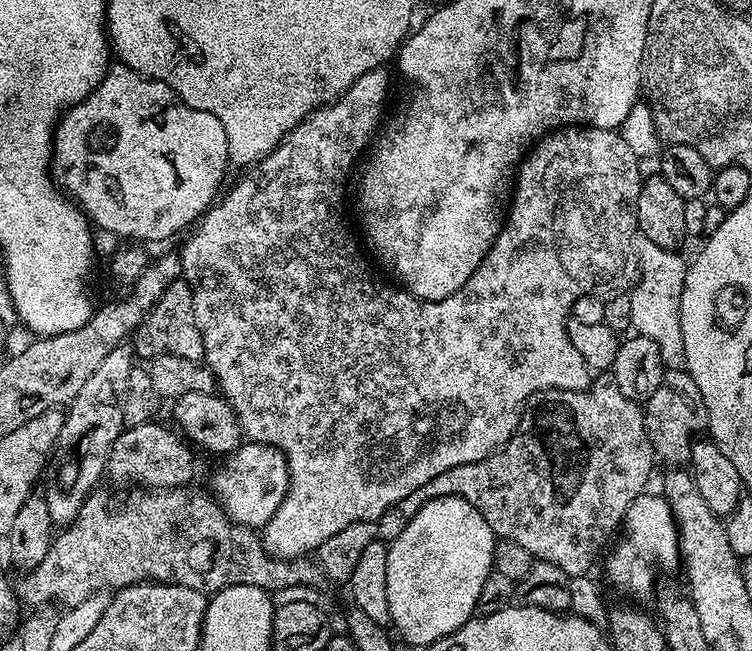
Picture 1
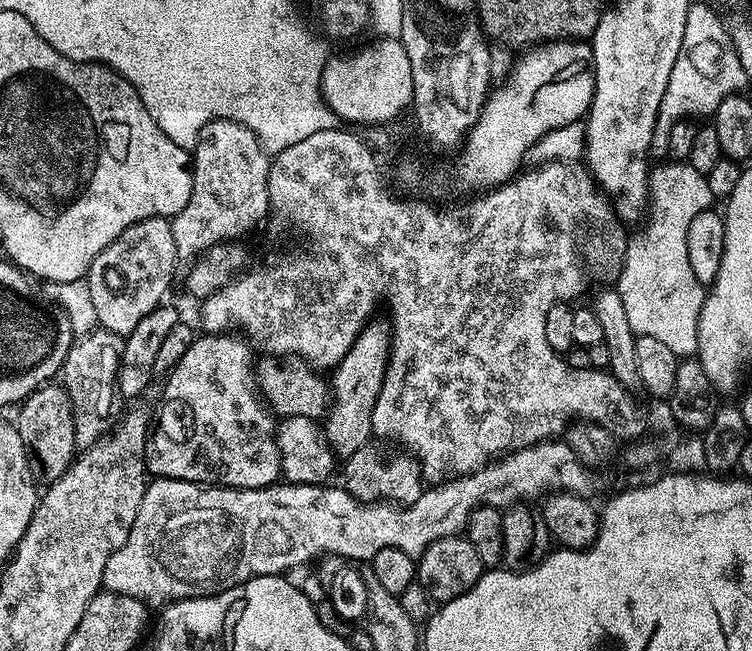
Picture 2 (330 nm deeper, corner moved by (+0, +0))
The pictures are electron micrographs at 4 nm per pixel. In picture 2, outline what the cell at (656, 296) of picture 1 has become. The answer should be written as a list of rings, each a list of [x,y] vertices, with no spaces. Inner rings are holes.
[[[669,159],[667,163],[657,168],[655,165],[649,171],[648,226],[636,242],[629,243],[614,287],[622,298],[632,332],[664,343],[678,358],[692,358],[698,350],[698,318],[702,314],[706,288],[694,278],[690,257],[686,254],[686,230],[690,230],[690,222],[698,214],[713,207],[714,197],[705,173],[682,160]]]

